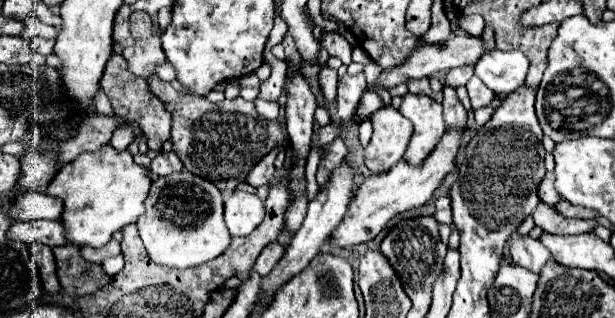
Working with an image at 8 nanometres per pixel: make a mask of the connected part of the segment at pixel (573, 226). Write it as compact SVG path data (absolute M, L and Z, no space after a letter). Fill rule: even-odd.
M540 202L532 214L536 226L540 226L544 232L548 234L556 234L556 236L572 236L572 234L584 234L584 232L594 232L594 228L598 226L596 220L574 220L574 218L566 218L562 216L556 206Z

